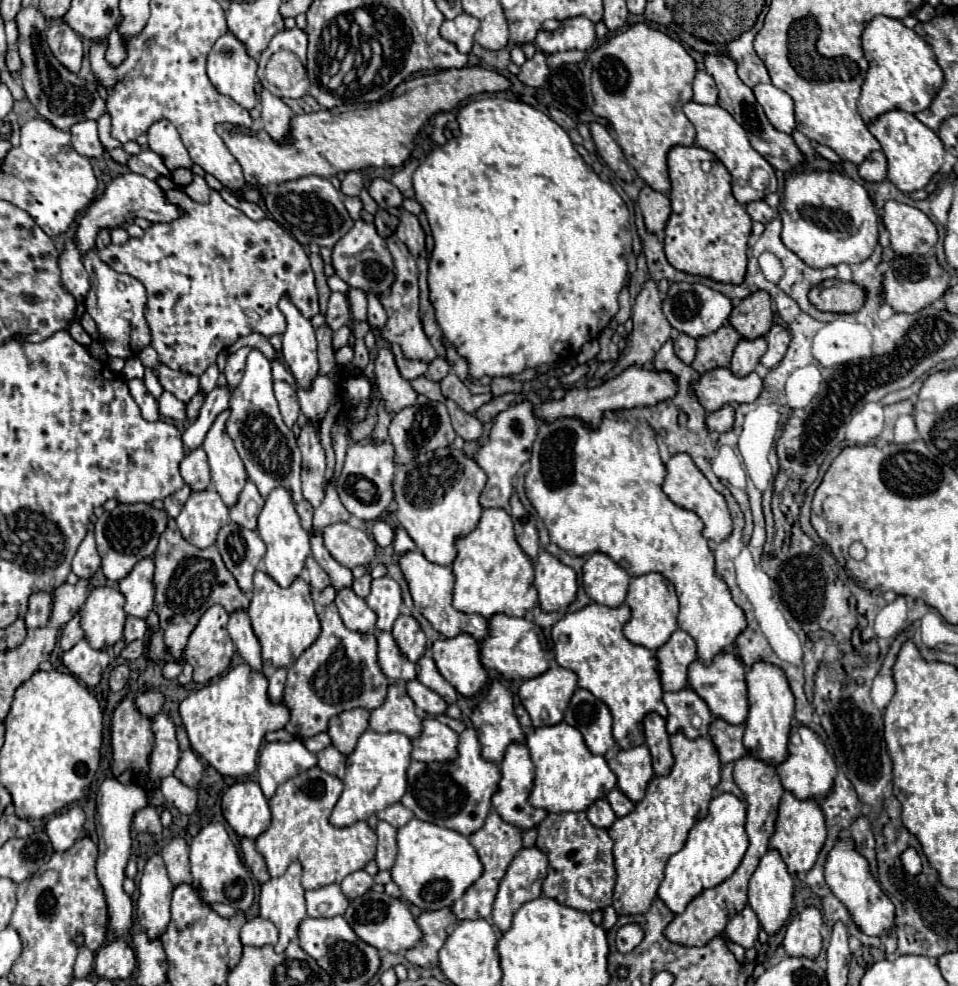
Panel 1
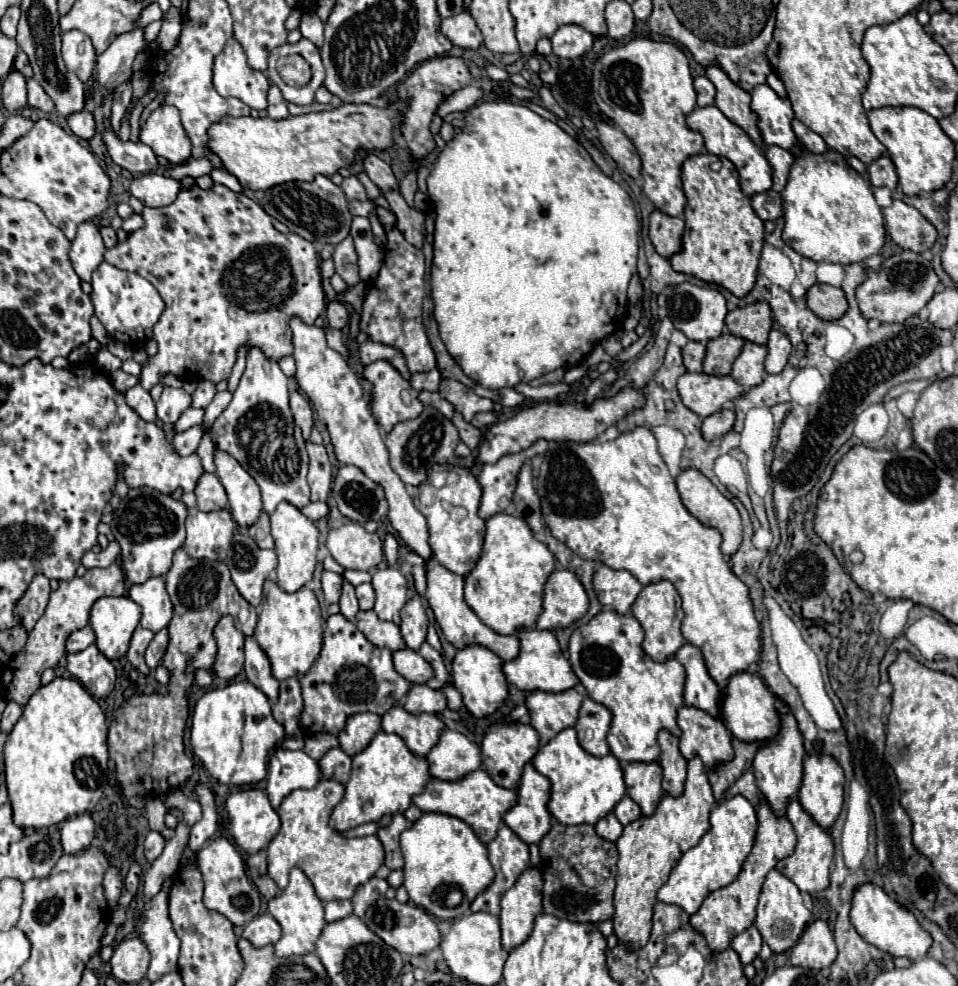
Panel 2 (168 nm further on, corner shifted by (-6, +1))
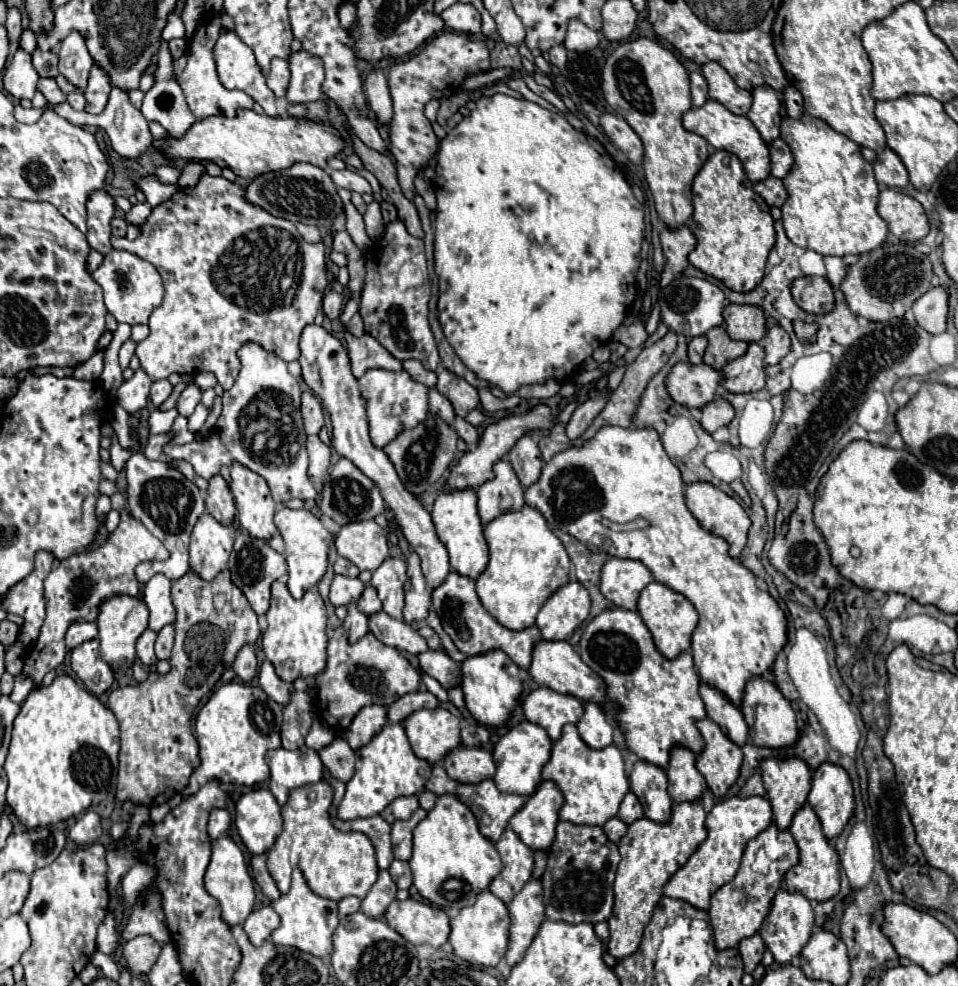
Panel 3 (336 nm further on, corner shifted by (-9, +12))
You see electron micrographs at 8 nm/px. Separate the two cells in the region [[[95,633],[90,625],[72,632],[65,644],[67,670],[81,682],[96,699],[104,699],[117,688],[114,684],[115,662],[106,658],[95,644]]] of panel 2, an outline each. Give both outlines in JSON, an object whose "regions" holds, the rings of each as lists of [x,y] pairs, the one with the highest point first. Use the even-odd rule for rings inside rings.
{"regions":[[[[90,625],[84,626],[84,628],[80,628],[68,636],[65,651],[66,653],[80,652],[80,650],[95,643],[95,639],[96,636],[92,627]]],[[[95,643],[80,652],[67,653],[67,670],[96,699],[104,699],[117,688],[115,662],[106,658]]]]}

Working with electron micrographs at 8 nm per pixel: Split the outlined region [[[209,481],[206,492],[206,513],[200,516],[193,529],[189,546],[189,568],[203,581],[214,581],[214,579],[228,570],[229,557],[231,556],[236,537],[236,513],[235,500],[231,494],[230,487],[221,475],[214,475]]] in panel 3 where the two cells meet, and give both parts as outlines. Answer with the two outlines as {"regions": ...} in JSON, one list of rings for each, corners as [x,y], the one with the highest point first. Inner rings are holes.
{"regions":[[[[214,475],[209,481],[206,492],[206,513],[221,524],[237,525],[235,500],[230,487],[221,475]]],[[[207,513],[200,516],[189,546],[189,568],[203,581],[214,579],[228,570],[237,525],[221,524]]]]}

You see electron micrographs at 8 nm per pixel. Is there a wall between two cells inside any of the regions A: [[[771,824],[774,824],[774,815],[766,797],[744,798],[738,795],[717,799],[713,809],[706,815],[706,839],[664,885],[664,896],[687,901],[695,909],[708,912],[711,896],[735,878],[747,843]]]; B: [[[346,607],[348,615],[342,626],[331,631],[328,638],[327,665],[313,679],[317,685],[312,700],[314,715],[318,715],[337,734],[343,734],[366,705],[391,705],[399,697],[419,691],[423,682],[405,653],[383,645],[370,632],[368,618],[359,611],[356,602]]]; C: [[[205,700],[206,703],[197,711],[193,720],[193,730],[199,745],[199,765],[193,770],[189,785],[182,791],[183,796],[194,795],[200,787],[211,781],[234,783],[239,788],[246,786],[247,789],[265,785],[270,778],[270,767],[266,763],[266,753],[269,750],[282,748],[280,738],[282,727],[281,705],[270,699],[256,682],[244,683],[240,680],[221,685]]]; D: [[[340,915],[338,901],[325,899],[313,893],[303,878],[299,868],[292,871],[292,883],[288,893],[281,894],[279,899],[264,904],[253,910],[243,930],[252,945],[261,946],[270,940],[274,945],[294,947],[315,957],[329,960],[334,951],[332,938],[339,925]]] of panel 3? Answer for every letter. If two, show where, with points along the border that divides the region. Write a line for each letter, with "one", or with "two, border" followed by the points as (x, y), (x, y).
A: one
B: two, border (342, 625), (348, 642), (355, 642), (369, 632)
C: one
D: two, border (268, 905), (278, 914), (280, 920), (280, 923), (270, 933), (270, 939)

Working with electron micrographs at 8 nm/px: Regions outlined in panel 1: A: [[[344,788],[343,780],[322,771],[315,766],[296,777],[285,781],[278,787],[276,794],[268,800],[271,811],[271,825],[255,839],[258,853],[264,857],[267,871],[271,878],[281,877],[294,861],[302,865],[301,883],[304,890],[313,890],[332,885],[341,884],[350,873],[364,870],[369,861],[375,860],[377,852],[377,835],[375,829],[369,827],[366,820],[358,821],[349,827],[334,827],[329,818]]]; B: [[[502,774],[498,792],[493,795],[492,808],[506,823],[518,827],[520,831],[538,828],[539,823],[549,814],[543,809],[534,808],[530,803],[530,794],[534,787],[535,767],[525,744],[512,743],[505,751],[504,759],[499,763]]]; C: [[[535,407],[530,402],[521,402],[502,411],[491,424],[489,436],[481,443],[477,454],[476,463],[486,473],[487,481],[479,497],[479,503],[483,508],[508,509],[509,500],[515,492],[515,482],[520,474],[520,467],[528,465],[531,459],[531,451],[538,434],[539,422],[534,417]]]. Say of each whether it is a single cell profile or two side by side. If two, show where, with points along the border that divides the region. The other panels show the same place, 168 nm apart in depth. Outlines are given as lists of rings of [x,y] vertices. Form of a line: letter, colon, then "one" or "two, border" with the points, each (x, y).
A: one
B: one
C: one

